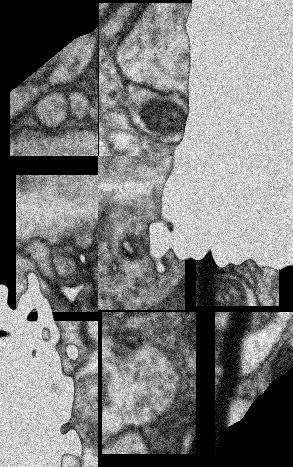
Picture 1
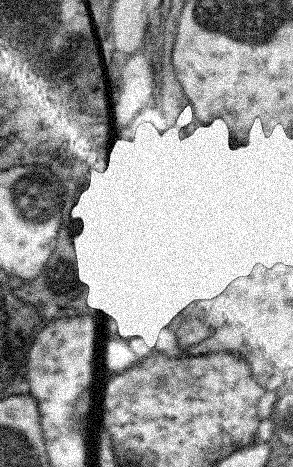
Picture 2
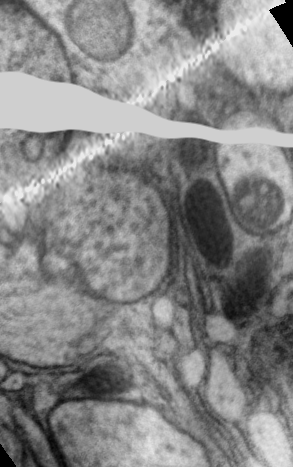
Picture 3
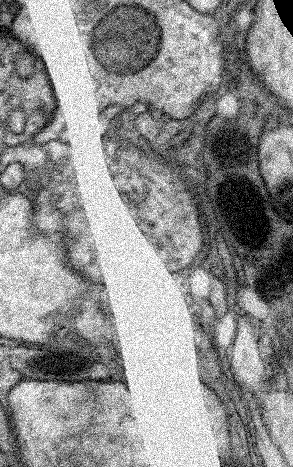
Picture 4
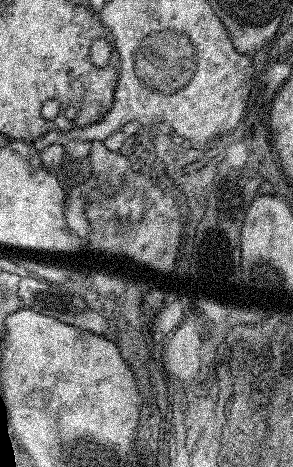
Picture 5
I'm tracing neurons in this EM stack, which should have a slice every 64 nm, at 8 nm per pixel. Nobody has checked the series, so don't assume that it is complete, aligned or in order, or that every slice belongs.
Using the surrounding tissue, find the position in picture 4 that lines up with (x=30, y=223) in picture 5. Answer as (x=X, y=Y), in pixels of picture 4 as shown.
(x=3, y=245)

